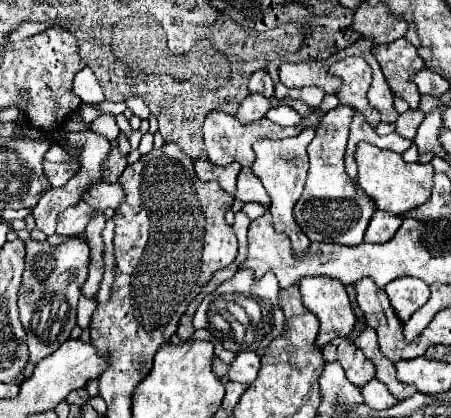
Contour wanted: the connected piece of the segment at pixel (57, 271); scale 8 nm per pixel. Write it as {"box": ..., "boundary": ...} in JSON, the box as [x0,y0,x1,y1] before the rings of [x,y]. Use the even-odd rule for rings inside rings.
{"box":[16,229,89,375],"boundary":[[[27,229],[16,230],[18,238],[25,243],[25,271],[23,271],[23,293],[19,293],[19,319],[27,331],[27,347],[29,347],[29,361],[25,367],[25,375],[31,375],[35,365],[55,353],[63,341],[69,339],[71,329],[77,323],[77,299],[83,281],[87,279],[87,255],[89,249],[83,239],[69,239],[57,247],[51,247],[47,241],[33,241]]]}

